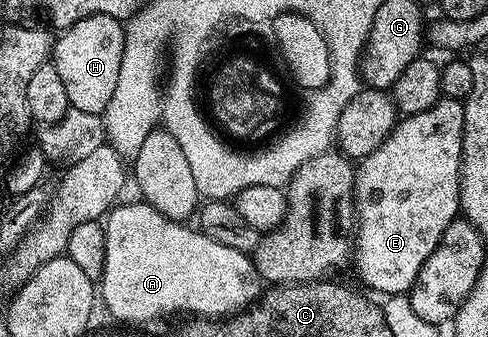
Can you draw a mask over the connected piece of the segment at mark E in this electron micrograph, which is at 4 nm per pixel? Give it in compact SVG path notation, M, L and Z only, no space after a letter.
M441 96L430 111L401 116L387 139L355 166L356 227L354 265L356 273L383 295L404 295L418 279L426 259L438 247L446 227L460 213L460 164L464 138L464 103Z

